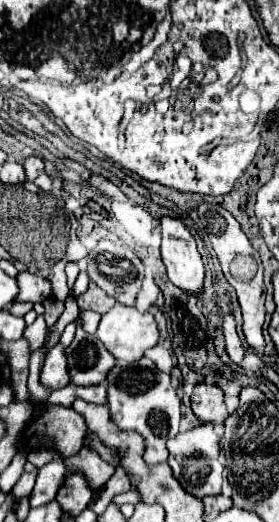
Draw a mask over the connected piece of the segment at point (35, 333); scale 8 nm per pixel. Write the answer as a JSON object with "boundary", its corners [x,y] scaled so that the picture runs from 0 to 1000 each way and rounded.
{"boundary":[[[133,607],[125,619],[111,619],[82,638],[82,646],[104,649],[104,657],[111,657],[111,672],[140,669],[161,657],[161,642],[168,642],[168,623],[161,623],[154,607]]]}

